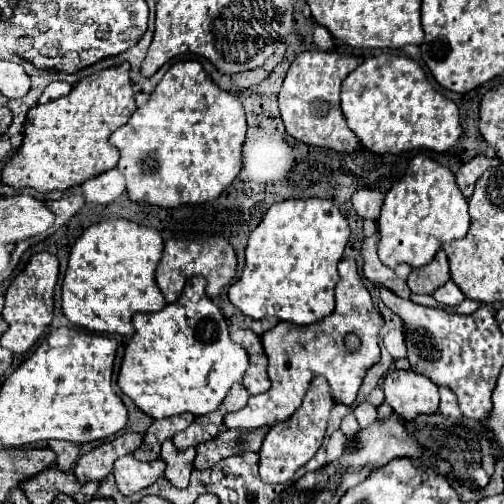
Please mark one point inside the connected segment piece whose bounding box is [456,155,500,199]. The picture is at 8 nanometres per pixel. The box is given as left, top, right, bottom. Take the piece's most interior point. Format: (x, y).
(467, 174)

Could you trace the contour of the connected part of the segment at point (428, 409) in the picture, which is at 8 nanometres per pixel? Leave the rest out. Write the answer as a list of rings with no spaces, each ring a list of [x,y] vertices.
[[[392,371],[382,383],[386,403],[406,421],[438,411],[438,387],[414,371]]]

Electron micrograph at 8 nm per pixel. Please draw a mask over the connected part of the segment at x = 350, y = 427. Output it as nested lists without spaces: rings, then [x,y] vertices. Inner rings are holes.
[[[348,413],[348,415],[342,419],[342,425],[340,425],[340,429],[342,429],[342,433],[344,433],[346,437],[350,437],[350,433],[356,433],[356,431],[360,431],[360,427],[358,427],[358,421],[356,421],[354,413]]]

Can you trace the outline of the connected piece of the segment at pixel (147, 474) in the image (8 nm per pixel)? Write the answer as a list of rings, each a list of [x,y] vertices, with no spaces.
[[[126,455],[114,463],[114,477],[122,495],[132,495],[136,491],[142,491],[162,475],[164,475],[162,459],[140,463],[132,455]]]

